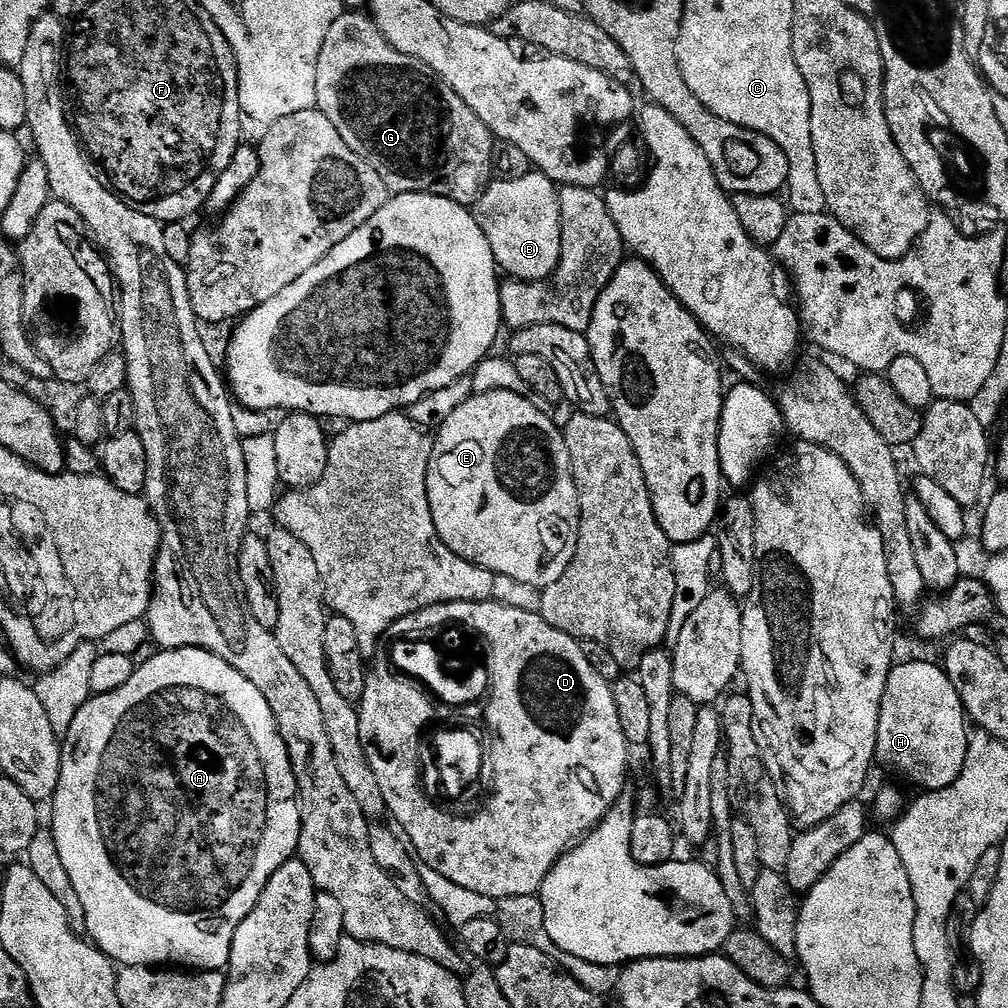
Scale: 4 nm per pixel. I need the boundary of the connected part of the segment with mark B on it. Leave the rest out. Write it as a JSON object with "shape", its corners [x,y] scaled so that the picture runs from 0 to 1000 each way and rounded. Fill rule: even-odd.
{"shape":[[[531,169],[510,181],[489,178],[472,199],[470,213],[474,224],[478,224],[478,232],[482,232],[482,240],[486,240],[486,248],[492,253],[492,265],[497,271],[504,270],[500,272],[507,277],[521,280],[542,278],[552,271],[558,252],[558,212],[554,184],[549,179]]]}

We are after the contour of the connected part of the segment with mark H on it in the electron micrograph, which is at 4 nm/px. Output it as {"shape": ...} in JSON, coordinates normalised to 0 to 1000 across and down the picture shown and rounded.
{"shape":[[[901,655],[898,659],[890,658],[886,662],[885,668],[881,671],[879,685],[875,688],[875,700],[871,708],[871,728],[869,729],[869,754],[877,762],[882,762],[885,766],[890,766],[897,774],[902,774],[905,778],[910,778],[911,783],[922,786],[933,785],[936,782],[942,781],[943,778],[951,772],[956,762],[959,752],[960,737],[962,731],[962,718],[958,713],[956,697],[952,694],[950,685],[946,685],[946,677],[942,677],[940,668],[937,666],[932,658],[924,659],[921,655]]]}

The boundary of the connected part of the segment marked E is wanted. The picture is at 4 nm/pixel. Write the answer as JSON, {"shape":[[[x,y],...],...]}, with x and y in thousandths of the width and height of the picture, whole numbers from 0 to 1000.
{"shape":[[[473,389],[462,399],[458,399],[458,403],[454,403],[454,407],[450,407],[450,411],[446,411],[446,415],[442,415],[442,419],[432,430],[431,451],[425,463],[427,510],[438,538],[442,538],[442,542],[462,558],[478,562],[491,571],[505,571],[513,577],[522,577],[522,581],[537,585],[545,583],[547,579],[554,577],[554,573],[558,573],[558,569],[562,569],[575,533],[575,499],[567,469],[565,446],[562,446],[559,428],[554,421],[552,425],[550,418],[548,413],[538,411],[538,407],[534,407],[523,393],[515,393],[509,389]]]}

